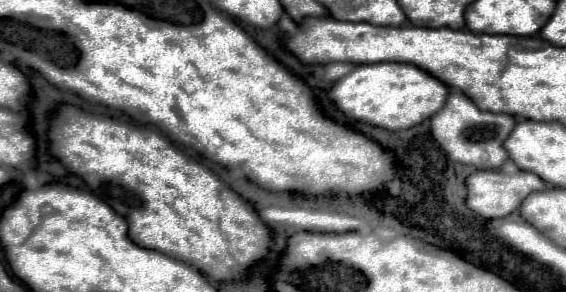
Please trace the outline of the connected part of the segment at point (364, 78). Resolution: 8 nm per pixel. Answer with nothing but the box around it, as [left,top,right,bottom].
[328,62,446,130]

